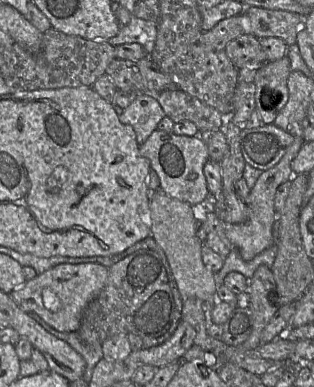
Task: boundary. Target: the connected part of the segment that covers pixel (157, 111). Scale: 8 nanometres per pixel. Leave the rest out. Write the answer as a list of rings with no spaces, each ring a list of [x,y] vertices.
[[[140,93],[119,116],[121,123],[133,127],[139,145],[142,145],[153,131],[158,130],[158,123],[165,117],[165,112],[158,100],[149,93]]]

